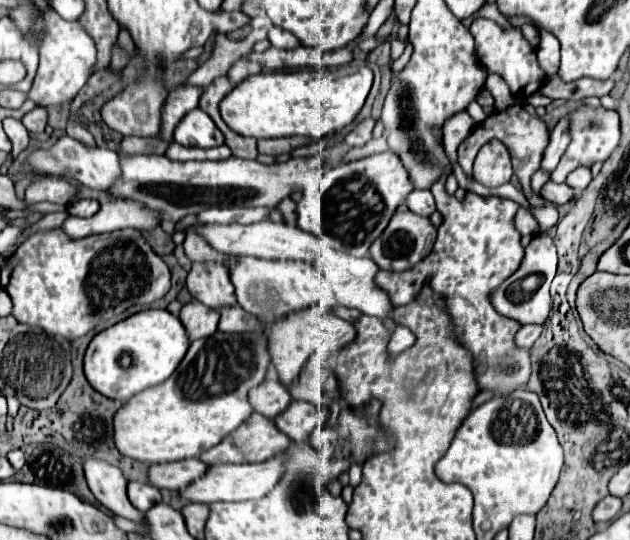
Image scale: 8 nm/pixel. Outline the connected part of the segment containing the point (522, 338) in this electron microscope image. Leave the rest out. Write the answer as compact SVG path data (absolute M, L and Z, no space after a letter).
M524 325L516 333L514 343L518 343L518 347L522 347L522 349L530 349L534 345L534 341L540 337L540 333L542 333L540 325Z

